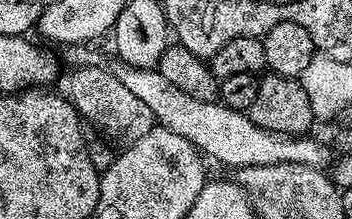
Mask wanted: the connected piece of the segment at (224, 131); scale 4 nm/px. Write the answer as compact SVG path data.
M117 65L114 73L146 108L150 108L153 119L159 125L165 126L170 132L178 132L178 136L186 136L190 144L194 144L201 155L213 158L224 166L239 168L242 166L261 166L262 164L306 164L324 168L329 165L328 150L320 142L315 142L312 136L293 136L290 134L275 134L266 132L266 128L258 128L248 119L243 110L231 110L224 103L217 100L207 102L198 100L194 96L186 96L166 76L162 76L159 69L134 68L133 66Z

